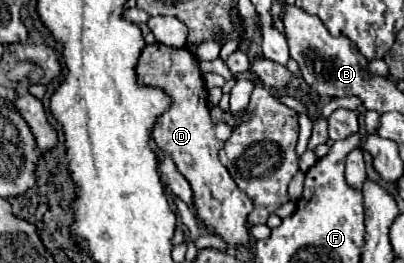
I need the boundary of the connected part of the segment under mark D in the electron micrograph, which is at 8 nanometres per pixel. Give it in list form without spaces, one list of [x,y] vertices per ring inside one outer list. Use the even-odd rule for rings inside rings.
[[[162,43],[146,45],[138,63],[138,81],[162,87],[172,97],[170,111],[166,111],[166,115],[158,119],[158,127],[154,127],[154,143],[158,143],[158,147],[172,157],[178,171],[190,179],[190,185],[194,187],[194,213],[198,221],[212,233],[220,235],[228,245],[248,245],[250,233],[246,217],[252,211],[252,201],[238,189],[228,169],[218,159],[220,141],[214,135],[214,123],[208,109],[208,91],[196,55],[184,47],[174,49]]]

